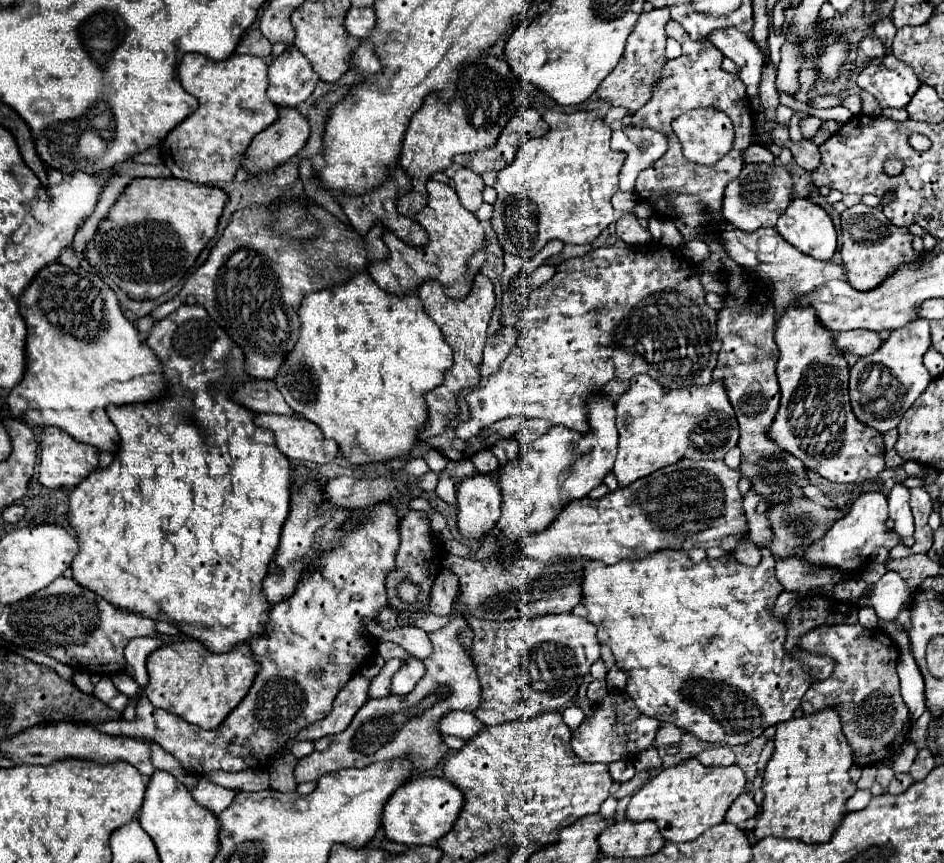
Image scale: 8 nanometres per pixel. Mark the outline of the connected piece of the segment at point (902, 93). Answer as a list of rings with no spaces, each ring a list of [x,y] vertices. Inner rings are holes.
[[[891,50],[883,62],[871,62],[859,74],[857,84],[861,90],[873,94],[881,108],[905,108],[921,86],[915,72],[899,62]]]

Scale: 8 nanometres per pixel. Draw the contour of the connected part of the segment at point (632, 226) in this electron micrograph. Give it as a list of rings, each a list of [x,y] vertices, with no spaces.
[[[629,212],[621,220],[617,220],[615,232],[623,242],[629,242],[629,244],[647,244],[651,240],[649,230],[641,226],[641,222],[637,220],[637,216],[633,212]]]

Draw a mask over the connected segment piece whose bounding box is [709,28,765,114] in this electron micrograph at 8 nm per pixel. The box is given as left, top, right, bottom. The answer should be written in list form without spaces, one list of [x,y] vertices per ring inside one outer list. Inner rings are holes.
[[[717,30],[709,38],[727,58],[731,58],[739,68],[739,78],[747,86],[747,96],[751,100],[751,106],[755,112],[763,114],[761,98],[759,98],[759,82],[761,82],[761,70],[763,70],[763,54],[757,48],[757,44],[739,30]]]

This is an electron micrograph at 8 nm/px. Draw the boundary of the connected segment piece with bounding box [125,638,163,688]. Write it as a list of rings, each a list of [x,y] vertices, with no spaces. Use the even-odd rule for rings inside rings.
[[[133,638],[125,646],[125,660],[127,660],[127,672],[141,684],[141,688],[147,684],[147,656],[163,646],[159,638]]]

